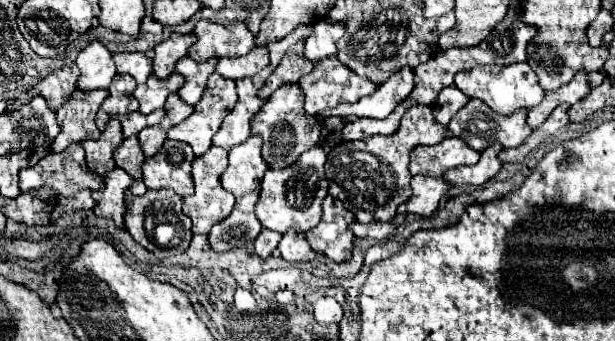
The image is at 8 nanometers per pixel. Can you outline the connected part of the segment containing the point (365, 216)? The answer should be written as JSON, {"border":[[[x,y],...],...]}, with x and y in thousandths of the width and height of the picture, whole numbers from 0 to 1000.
{"border":[[[673,308],[657,331],[654,367],[641,396],[559,413],[550,431],[540,431],[530,472],[537,572],[553,584],[585,654],[641,642],[647,601],[667,584],[667,443],[680,425],[709,425],[725,402],[725,390],[728,378],[706,349],[696,308]]]}

